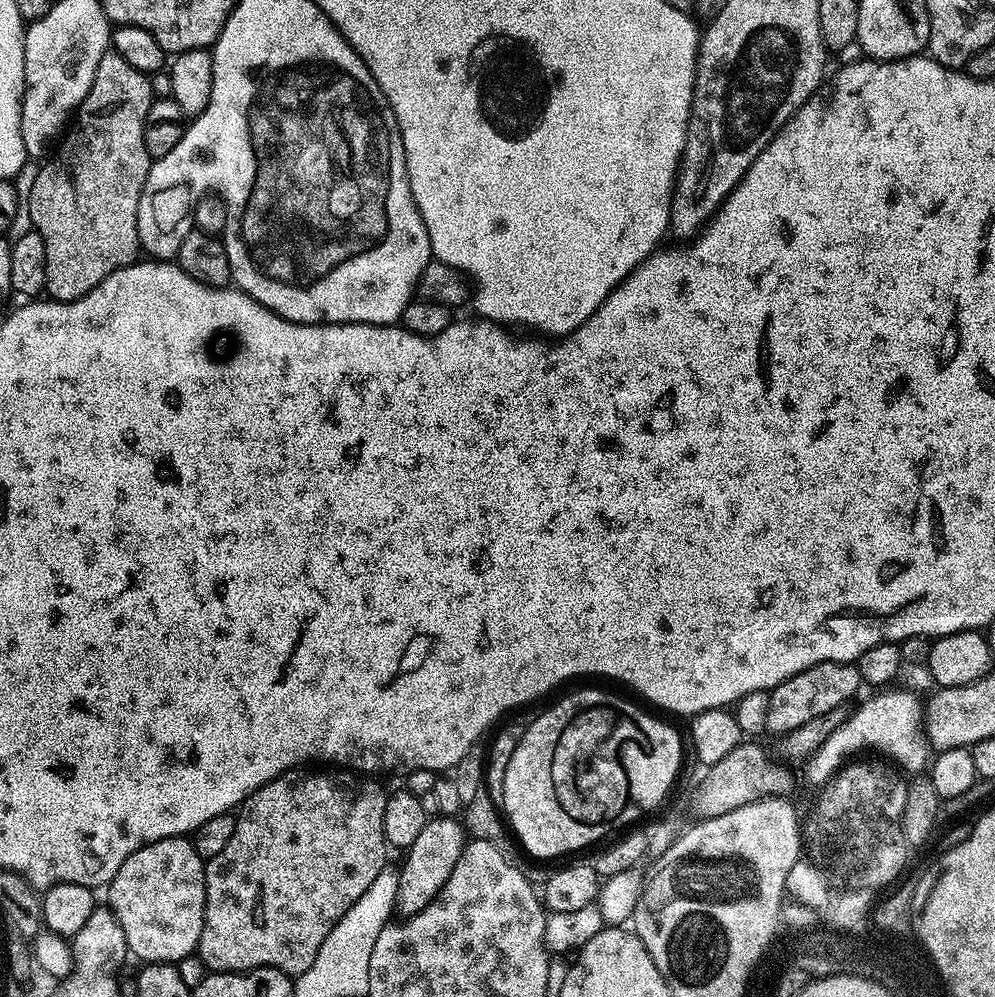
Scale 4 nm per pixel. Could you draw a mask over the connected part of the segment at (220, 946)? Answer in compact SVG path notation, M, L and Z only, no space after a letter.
M308 770L284 772L249 794L235 813L234 838L226 842L226 850L222 850L222 854L218 854L214 859L205 863L206 906L198 949L200 961L204 964L205 969L214 972L246 972L254 968L277 968L287 976L293 978L301 976L306 970L310 970L314 958L318 958L318 950L322 942L326 942L332 927L373 891L372 883L379 878L380 871L383 870L384 863L388 860L388 852L390 853L390 845L384 840L384 827L382 826L389 793L383 792L378 785L371 784L368 781L371 779L368 778L331 780L328 776L319 776L316 772L304 771Z

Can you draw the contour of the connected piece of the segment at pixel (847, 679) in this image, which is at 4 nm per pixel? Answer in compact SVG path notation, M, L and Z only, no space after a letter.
M822 662L810 666L768 692L770 714L766 716L766 729L769 733L777 734L798 730L798 726L806 726L810 718L818 718L830 710L845 707L849 703L847 700L859 688L862 688L862 681L855 663Z

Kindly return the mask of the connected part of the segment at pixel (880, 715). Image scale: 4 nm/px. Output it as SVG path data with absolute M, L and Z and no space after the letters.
M892 690L877 691L880 692L877 696L870 697L857 712L853 711L848 719L842 722L842 726L838 726L838 730L834 730L830 738L826 738L814 760L824 760L824 765L828 769L836 770L851 757L848 756L851 752L864 747L877 748L878 751L885 752L889 756L885 757L899 765L905 773L923 773L925 771L923 768L927 769L930 764L930 760L928 762L930 741L926 731L925 705L912 692L888 691Z

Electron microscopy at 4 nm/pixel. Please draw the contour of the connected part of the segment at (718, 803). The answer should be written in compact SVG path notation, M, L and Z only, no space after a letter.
M742 742L722 762L711 765L700 784L700 793L696 800L700 806L700 816L721 816L730 810L738 810L738 806L746 806L755 800L780 798L792 788L792 776L780 764L775 764L762 749L759 743Z

